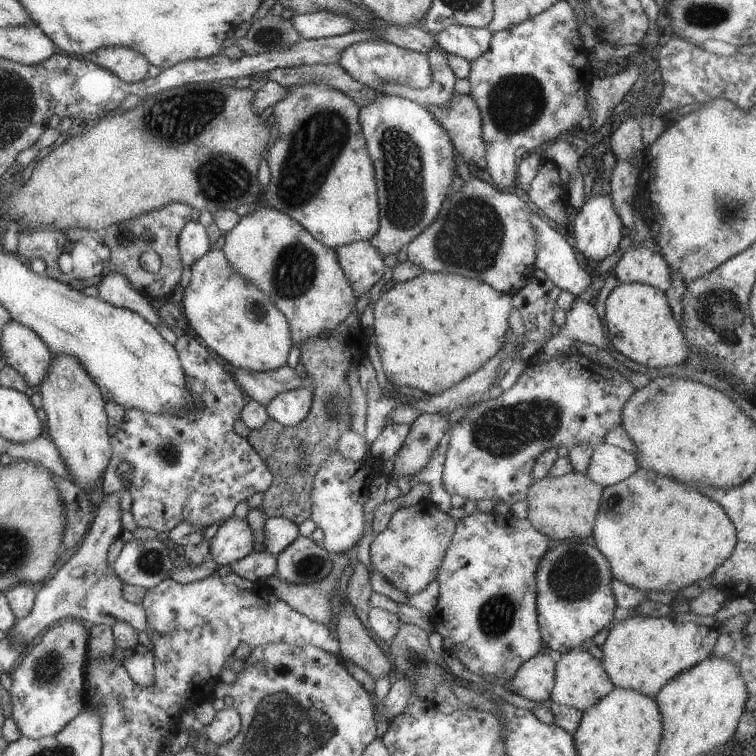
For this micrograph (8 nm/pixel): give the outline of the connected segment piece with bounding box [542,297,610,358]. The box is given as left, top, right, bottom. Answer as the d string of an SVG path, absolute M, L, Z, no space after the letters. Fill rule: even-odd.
M576 297L572 308L565 314L566 322L560 327L560 332L543 344L542 350L548 356L554 358L560 354L573 354L577 352L578 344L595 344L599 348L610 350L609 336L605 336L602 320L594 305Z

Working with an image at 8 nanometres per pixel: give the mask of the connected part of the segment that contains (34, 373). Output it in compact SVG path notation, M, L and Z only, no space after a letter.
M12 318L3 330L2 351L6 366L15 368L29 386L42 384L52 364L52 354L32 328Z

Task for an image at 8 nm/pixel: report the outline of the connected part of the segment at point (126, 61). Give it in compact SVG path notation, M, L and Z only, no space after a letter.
M107 46L96 49L83 56L84 59L107 68L120 80L136 83L144 80L150 68L149 60L133 48L123 46Z

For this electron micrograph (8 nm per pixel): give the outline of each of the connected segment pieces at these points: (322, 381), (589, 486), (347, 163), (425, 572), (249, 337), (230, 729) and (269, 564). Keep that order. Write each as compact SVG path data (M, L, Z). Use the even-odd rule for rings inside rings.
M356 310L348 315L348 324L341 322L341 329L333 332L329 338L308 338L301 344L300 360L307 375L312 379L313 402L308 416L294 426L284 426L274 419L268 419L256 430L251 430L247 439L254 450L263 458L272 476L272 484L265 490L260 509L267 517L285 517L297 525L311 517L312 489L314 479L322 462L338 451L337 442L345 429L350 429L350 384L346 372L354 367L354 354L364 354L362 348L350 348L351 336L346 333L347 326L354 324L360 328L360 318Z
M572 470L559 477L546 475L535 480L528 490L527 518L538 532L545 534L549 539L586 541L594 532L602 493L603 487L596 484L587 474Z
M306 82L306 84L297 84L288 87L288 94L275 104L273 114L275 124L273 131L273 141L266 152L266 159L271 171L270 182L264 187L262 202L269 205L272 208L284 212L286 216L290 216L294 220L297 220L320 244L333 248L335 251L344 246L344 244L350 244L352 242L360 240L368 240L378 232L380 226L379 217L379 202L376 184L376 174L374 174L374 166L372 166L372 160L366 152L366 140L364 140L364 133L362 132L362 125L360 124L359 114L360 107L352 98L346 96L344 92L336 90L324 82L316 84L316 82Z
M428 499L398 508L387 528L374 536L370 545L371 565L392 585L412 596L436 581L457 522Z
M220 244L210 248L200 260L192 263L191 273L191 280L183 294L182 312L188 322L189 331L219 360L224 364L254 372L273 371L287 364L292 340L286 316L260 288L256 288L256 284L252 284L250 280L246 280L230 268Z
M219 705L214 720L204 728L203 735L212 745L220 746L230 742L238 732L240 732L240 714L236 707Z
M253 550L244 558L232 562L227 568L234 571L238 576L242 576L242 578L263 583L268 576L275 574L277 557L266 550L264 552Z

